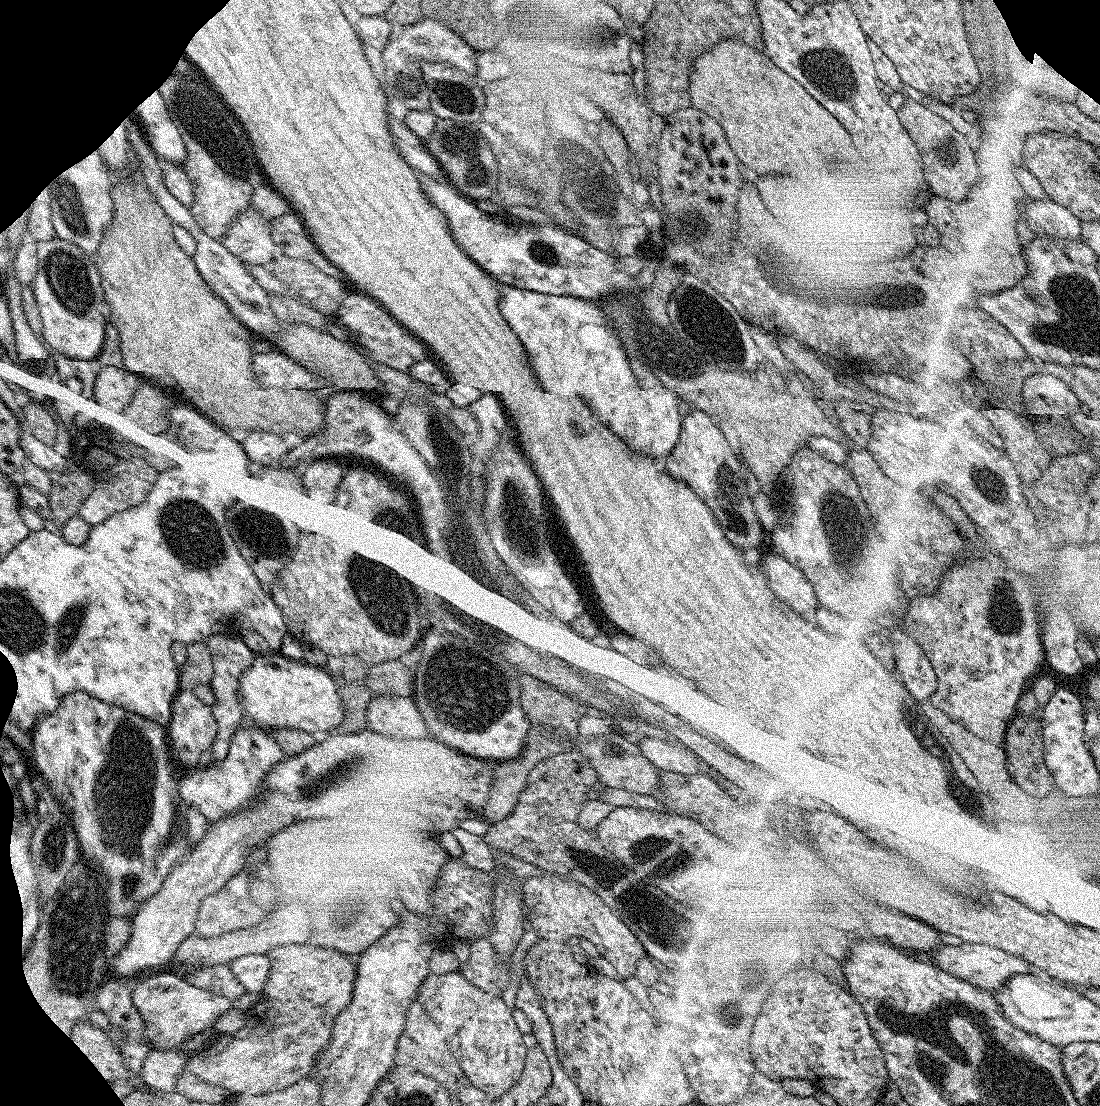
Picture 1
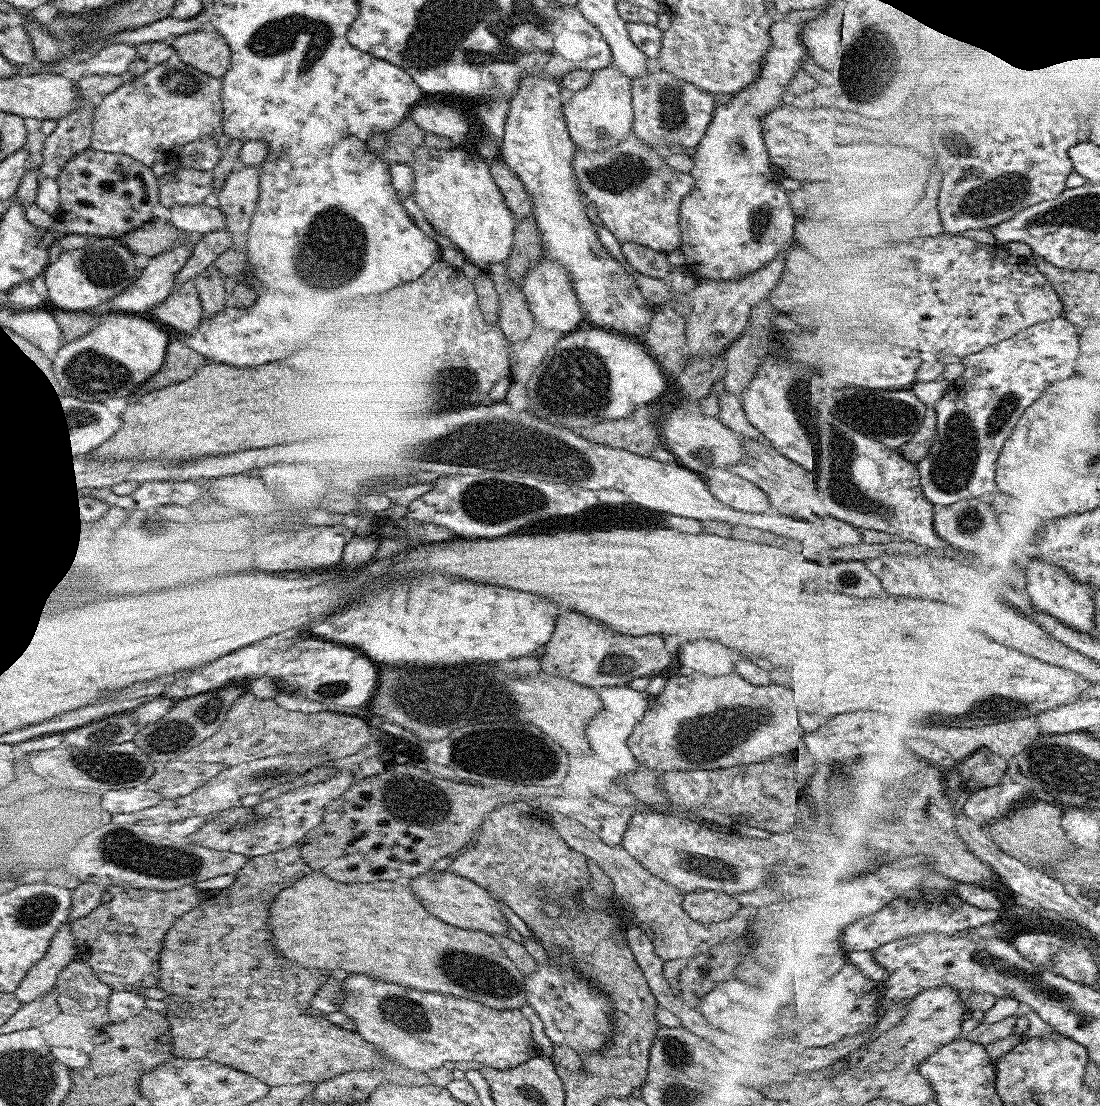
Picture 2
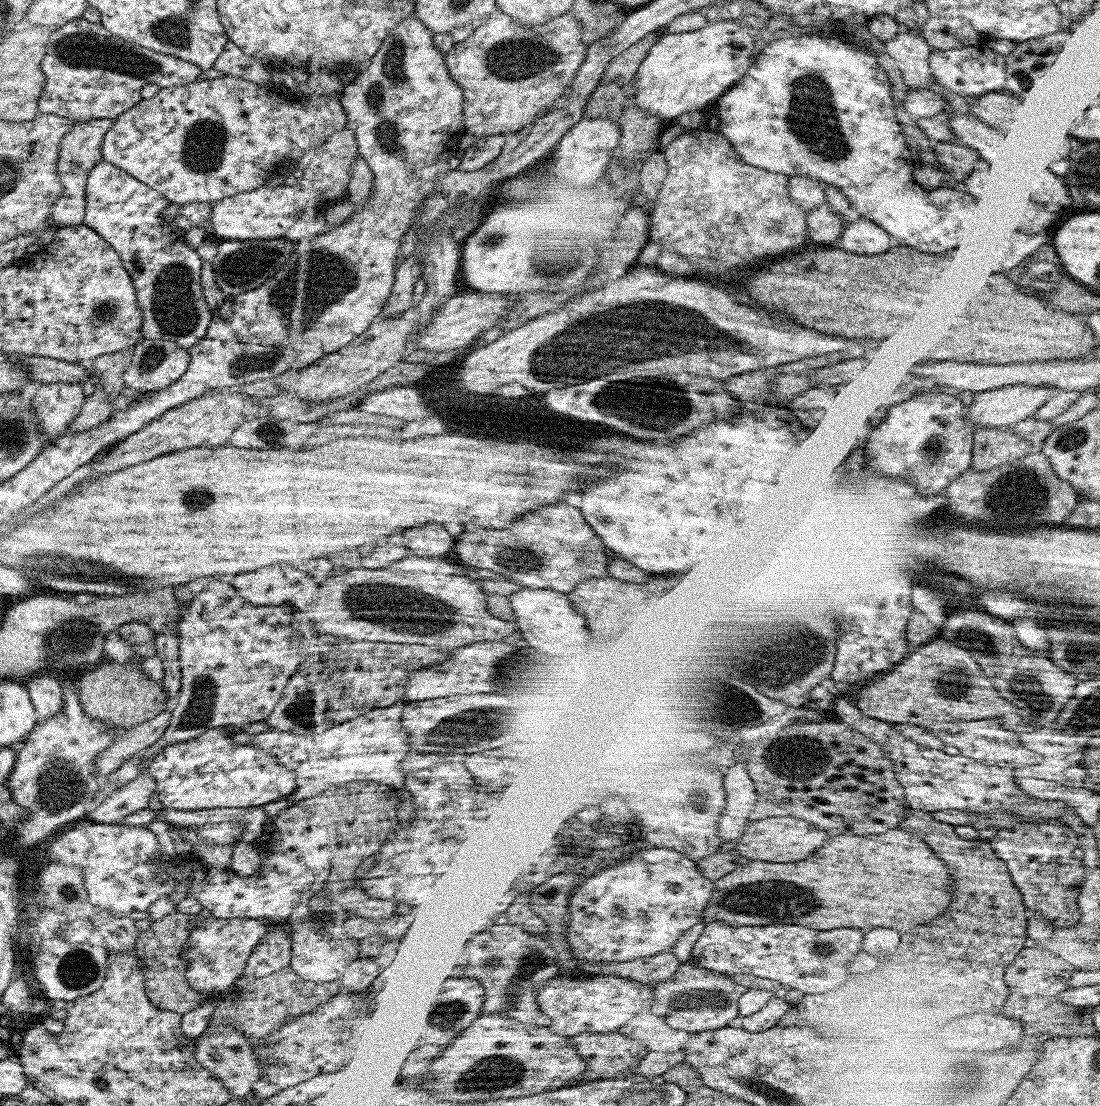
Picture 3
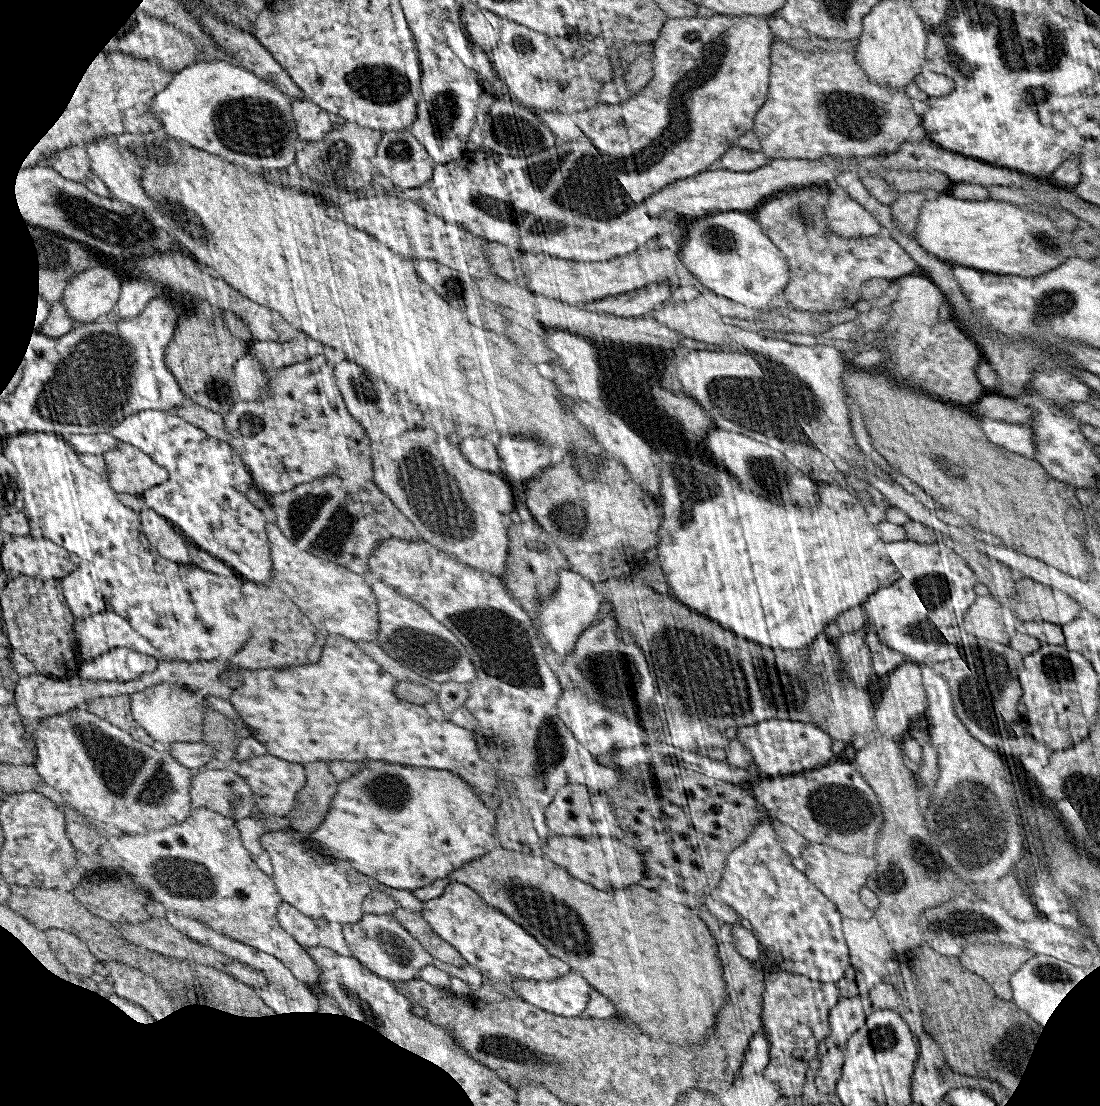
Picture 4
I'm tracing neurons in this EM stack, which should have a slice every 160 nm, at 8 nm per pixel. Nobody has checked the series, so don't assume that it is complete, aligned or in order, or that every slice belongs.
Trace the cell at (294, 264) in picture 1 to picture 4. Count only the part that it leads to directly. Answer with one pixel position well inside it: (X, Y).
(986, 620)

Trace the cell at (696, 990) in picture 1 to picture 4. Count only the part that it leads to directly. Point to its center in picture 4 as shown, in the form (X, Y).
(446, 110)

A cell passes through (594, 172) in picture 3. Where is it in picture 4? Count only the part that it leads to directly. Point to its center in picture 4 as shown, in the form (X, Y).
(846, 218)

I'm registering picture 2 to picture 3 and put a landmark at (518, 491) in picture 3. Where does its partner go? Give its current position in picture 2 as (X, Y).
(619, 587)

